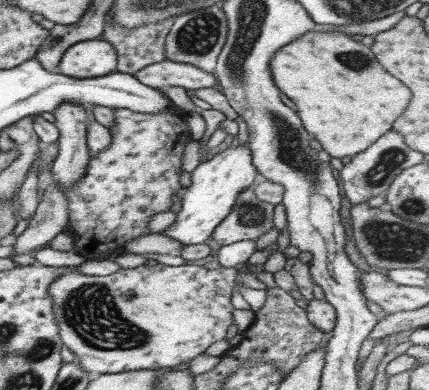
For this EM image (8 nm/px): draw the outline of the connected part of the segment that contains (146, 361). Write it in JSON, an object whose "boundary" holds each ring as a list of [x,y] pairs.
{"boundary":[[[185,263],[179,266],[168,266],[156,264],[154,266],[137,266],[134,268],[120,268],[112,274],[106,276],[94,276],[81,274],[78,271],[68,271],[59,275],[51,285],[48,286],[47,292],[52,298],[52,311],[55,313],[55,320],[58,324],[58,333],[64,346],[77,357],[84,371],[94,371],[99,374],[103,373],[120,373],[122,371],[136,371],[137,369],[174,369],[176,365],[187,365],[190,359],[200,355],[203,351],[215,341],[220,341],[228,331],[228,325],[232,321],[232,304],[231,295],[234,290],[234,276],[237,274],[238,267],[217,268],[208,270],[203,266],[196,266]]]}

